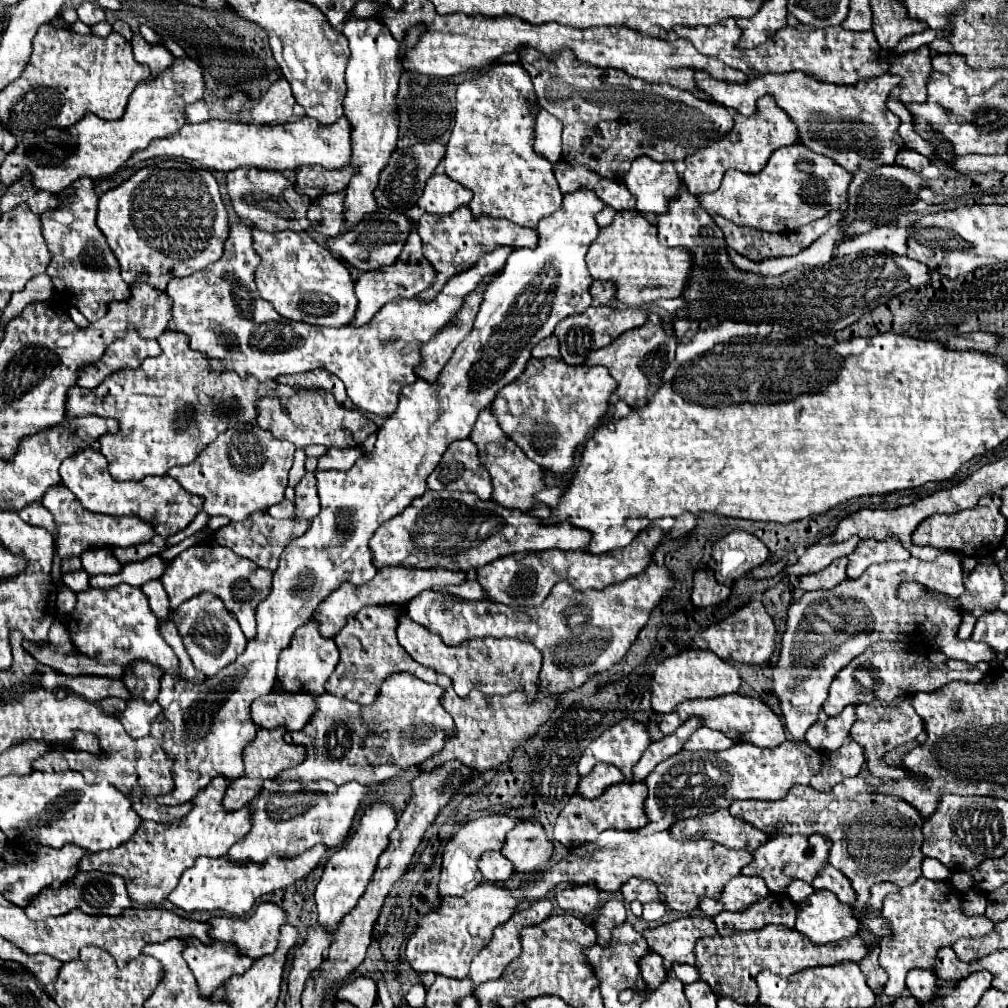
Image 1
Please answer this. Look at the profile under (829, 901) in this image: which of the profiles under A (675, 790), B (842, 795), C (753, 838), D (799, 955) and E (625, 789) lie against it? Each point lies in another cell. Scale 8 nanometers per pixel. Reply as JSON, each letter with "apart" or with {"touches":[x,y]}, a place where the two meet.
{"A":"apart","B":{"touches":[853,913]},"C":"apart","D":{"touches":[821,944]},"E":"apart"}

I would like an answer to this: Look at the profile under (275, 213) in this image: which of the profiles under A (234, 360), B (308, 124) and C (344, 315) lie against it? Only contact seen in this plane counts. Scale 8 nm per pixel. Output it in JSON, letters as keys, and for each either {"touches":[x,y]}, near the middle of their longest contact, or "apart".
{"A":{"touches":[247,222]},"B":{"touches":[255,167]},"C":{"touches":[279,230]}}

